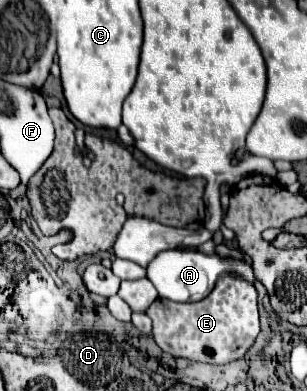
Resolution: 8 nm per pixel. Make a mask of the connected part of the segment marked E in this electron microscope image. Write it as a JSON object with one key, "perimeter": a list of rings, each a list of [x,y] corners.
{"perimeter":[[[224,275],[214,291],[198,303],[174,303],[168,299],[156,299],[146,313],[132,313],[132,323],[142,333],[150,333],[158,347],[172,357],[184,357],[202,363],[230,363],[244,357],[260,333],[256,289],[234,275]]]}

